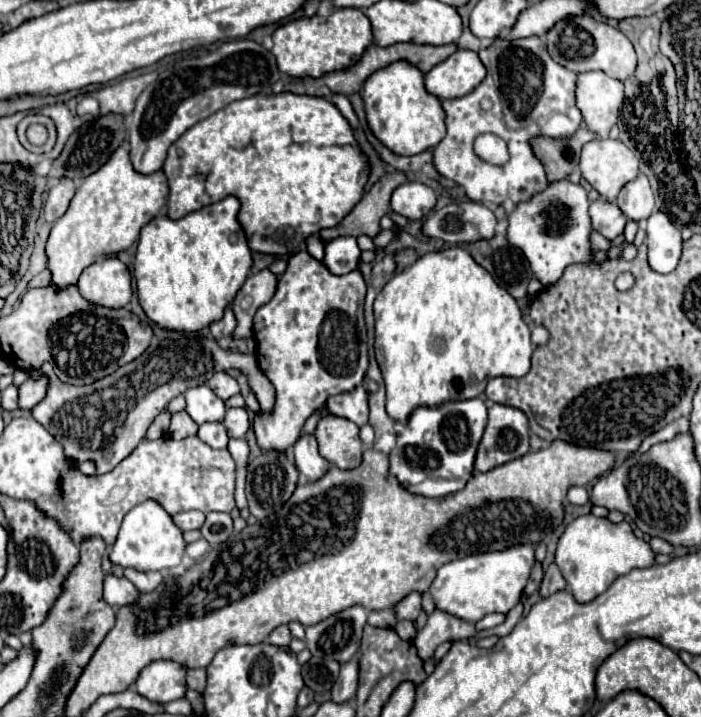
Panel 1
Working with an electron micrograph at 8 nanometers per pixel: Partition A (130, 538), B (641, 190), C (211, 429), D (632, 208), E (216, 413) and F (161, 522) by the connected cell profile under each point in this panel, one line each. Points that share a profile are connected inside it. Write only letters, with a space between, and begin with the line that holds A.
A F
B D
C
E

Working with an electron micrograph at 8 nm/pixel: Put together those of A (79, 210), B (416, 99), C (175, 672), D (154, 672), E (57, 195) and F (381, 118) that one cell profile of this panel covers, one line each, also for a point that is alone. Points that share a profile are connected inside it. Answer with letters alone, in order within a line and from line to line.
A
B F
C D
E

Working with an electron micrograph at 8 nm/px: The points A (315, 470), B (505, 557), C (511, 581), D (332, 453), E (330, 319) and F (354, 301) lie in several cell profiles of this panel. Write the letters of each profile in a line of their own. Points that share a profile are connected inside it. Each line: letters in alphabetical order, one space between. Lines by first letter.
A
B C
D
E F

